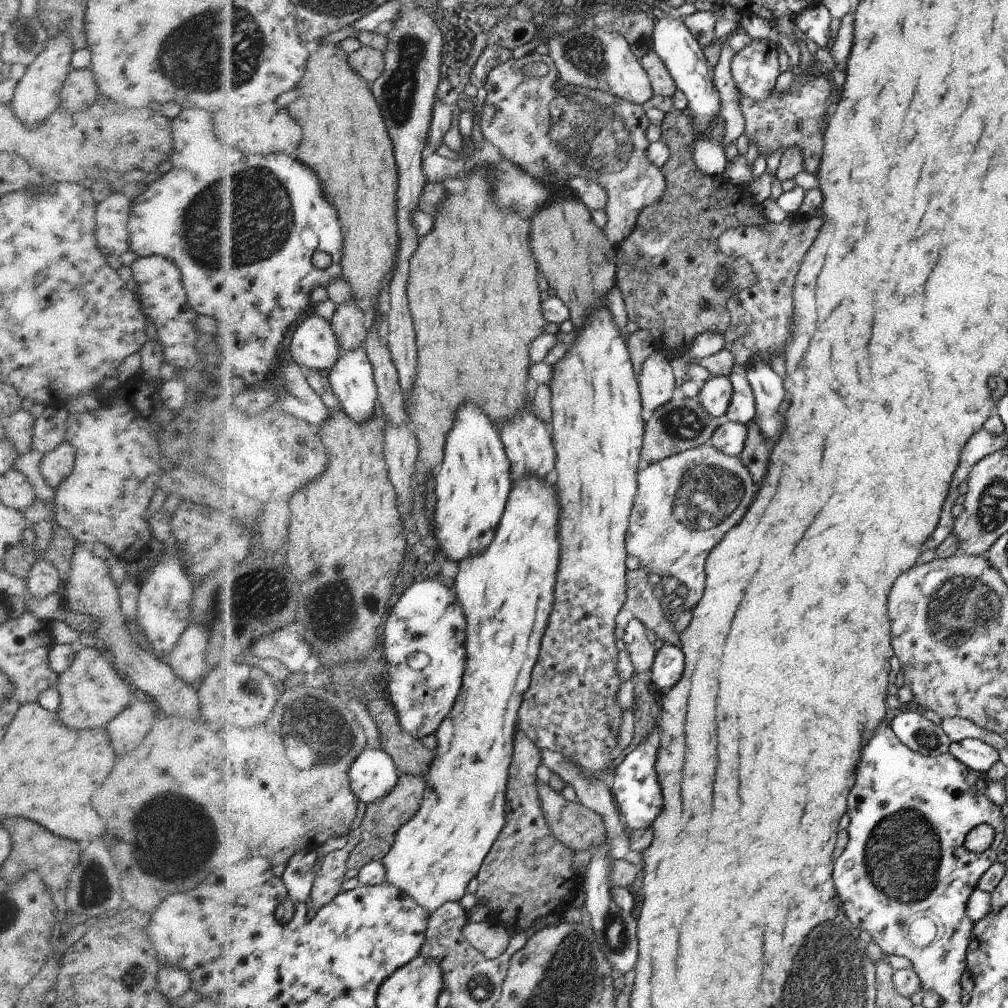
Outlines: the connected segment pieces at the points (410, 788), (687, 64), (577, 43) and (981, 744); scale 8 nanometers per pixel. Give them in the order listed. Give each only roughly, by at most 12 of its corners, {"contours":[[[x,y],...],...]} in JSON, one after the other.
{"contours":[[[406,773],[368,806],[362,830],[396,836],[423,808],[425,777]],[[665,14],[653,50],[685,93],[697,131],[720,113],[713,67],[682,18]],[[585,22],[543,41],[568,87],[653,98],[622,34]],[[963,739],[949,748],[952,756],[987,774],[999,753],[982,740]]]}

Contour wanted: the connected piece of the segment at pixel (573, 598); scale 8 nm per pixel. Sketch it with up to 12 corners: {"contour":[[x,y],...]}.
{"contour":[[598,306],[553,366],[553,612],[518,729],[614,770],[642,406]]}

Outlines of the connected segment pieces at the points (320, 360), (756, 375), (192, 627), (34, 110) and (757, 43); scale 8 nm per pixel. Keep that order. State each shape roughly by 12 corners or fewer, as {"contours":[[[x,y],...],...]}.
{"contours":[[[317,313],[297,328],[302,368],[333,370],[344,356],[332,322]],[[760,356],[748,367],[764,438],[782,432],[784,379]],[[189,624],[168,655],[176,676],[198,682],[209,668],[210,632]],[[59,33],[27,66],[9,104],[27,129],[61,106],[74,48]],[[752,39],[731,58],[739,92],[766,100],[780,76],[772,40]]]}

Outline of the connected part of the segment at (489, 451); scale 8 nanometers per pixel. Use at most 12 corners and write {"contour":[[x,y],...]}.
{"contour":[[460,412],[429,534],[462,564],[493,542],[514,483],[494,420]]}

